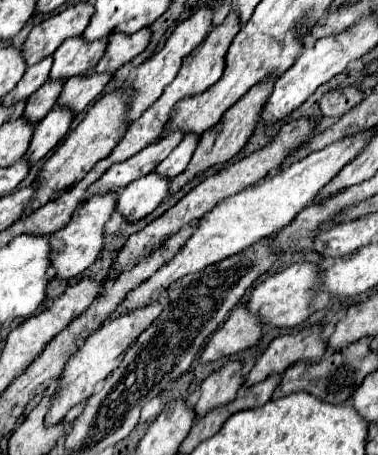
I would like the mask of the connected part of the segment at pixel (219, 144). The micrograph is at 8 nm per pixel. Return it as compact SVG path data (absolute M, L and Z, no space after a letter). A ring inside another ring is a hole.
M271 77L271 81L263 81L263 85L255 85L255 89L251 89L251 93L247 93L247 97L243 97L243 101L237 101L223 117L223 121L219 121L219 129L211 129L211 133L203 133L187 169L175 177L171 181L171 193L179 191L187 181L191 181L197 173L203 173L205 169L209 169L211 165L221 165L225 161L229 161L231 157L235 157L239 153L239 149L247 143L247 139L251 137L251 133L255 131L255 121L259 121L259 109L263 109L263 101L267 101L267 93L271 93L271 85L275 85L275 77Z

